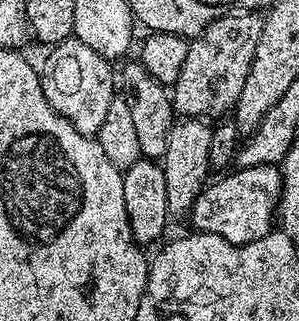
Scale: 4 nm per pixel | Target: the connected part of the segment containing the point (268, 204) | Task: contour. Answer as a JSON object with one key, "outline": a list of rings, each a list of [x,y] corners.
{"outline":[[[276,165],[237,167],[217,179],[217,182],[206,184],[199,199],[195,199],[192,228],[198,233],[214,233],[236,245],[246,245],[249,241],[266,237],[274,228],[275,214],[281,204],[280,168]]]}

